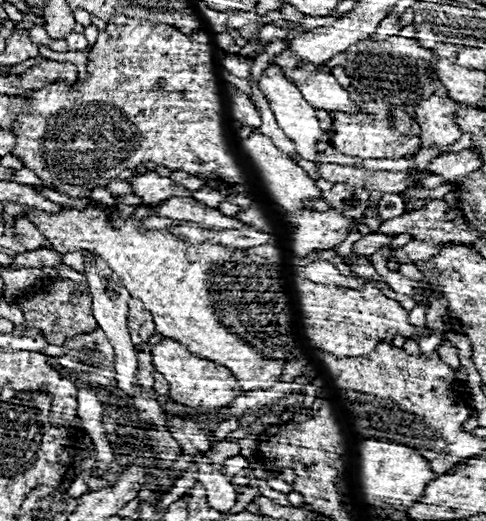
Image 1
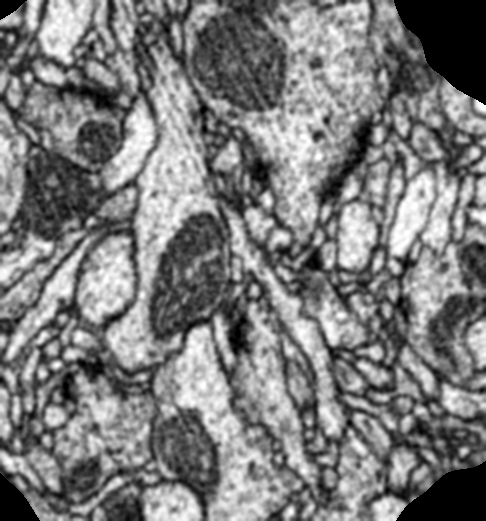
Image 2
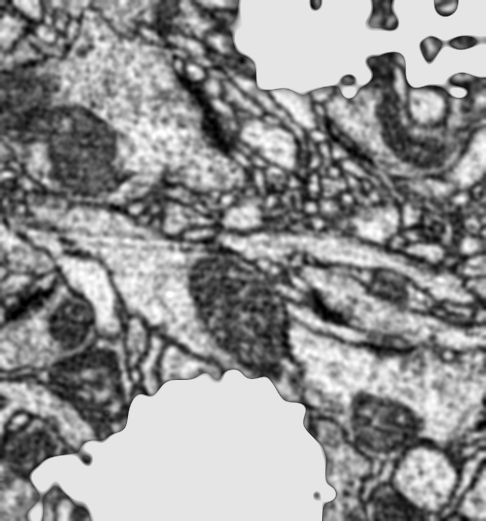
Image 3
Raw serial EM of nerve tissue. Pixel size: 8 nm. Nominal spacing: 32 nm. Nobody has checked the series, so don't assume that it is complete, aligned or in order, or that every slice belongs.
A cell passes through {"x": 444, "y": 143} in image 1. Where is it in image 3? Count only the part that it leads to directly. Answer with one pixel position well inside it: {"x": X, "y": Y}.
{"x": 428, "y": 106}

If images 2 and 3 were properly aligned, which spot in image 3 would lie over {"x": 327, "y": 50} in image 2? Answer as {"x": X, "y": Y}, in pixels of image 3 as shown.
{"x": 103, "y": 70}

